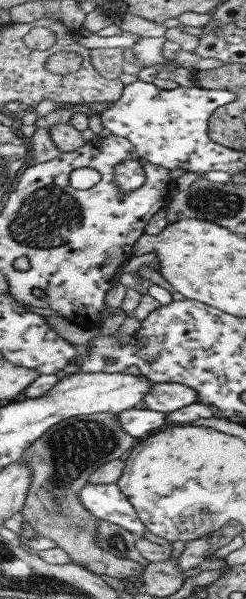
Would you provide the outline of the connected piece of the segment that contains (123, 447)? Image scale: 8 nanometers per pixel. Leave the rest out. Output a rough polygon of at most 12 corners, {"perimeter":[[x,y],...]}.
{"perimeter":[[118,415],[61,421],[22,453],[21,513],[74,563],[129,583],[81,489],[134,447]]}

